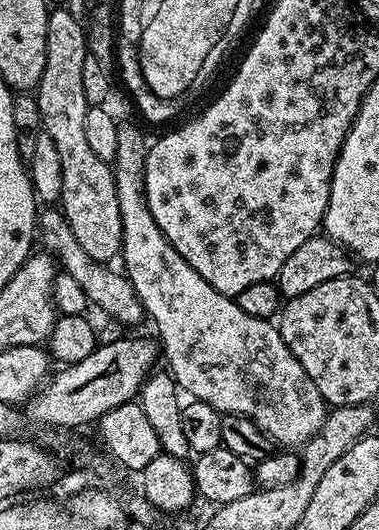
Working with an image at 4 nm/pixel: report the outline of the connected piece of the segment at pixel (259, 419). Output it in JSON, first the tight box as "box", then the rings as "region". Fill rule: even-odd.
{"box":[112,122,327,449],"region":[[[122,122],[119,126],[119,145],[115,148],[115,157],[112,161],[113,176],[115,177],[115,189],[119,197],[119,213],[121,214],[121,224],[123,225],[123,233],[121,234],[121,250],[119,252],[120,262],[125,262],[123,266],[123,274],[125,278],[131,281],[131,285],[135,289],[135,293],[139,297],[142,307],[145,308],[146,316],[157,326],[156,338],[159,340],[160,350],[163,352],[163,363],[173,382],[190,400],[198,403],[206,403],[221,412],[222,415],[243,415],[251,420],[264,435],[268,435],[274,444],[280,445],[285,449],[297,449],[306,444],[317,430],[321,427],[327,414],[327,404],[325,398],[319,393],[319,389],[315,389],[315,381],[311,381],[311,377],[307,377],[307,373],[303,369],[303,365],[299,365],[297,358],[291,353],[291,349],[287,349],[287,345],[283,341],[280,330],[270,320],[260,319],[259,317],[251,317],[247,313],[243,313],[243,309],[239,309],[236,298],[219,293],[219,289],[215,289],[211,285],[207,285],[207,281],[203,277],[199,277],[199,273],[195,273],[195,269],[191,269],[191,265],[187,265],[187,261],[183,261],[183,257],[179,257],[179,253],[171,245],[171,241],[167,241],[167,237],[163,237],[163,233],[159,229],[159,225],[155,225],[155,217],[151,217],[151,209],[145,200],[145,152],[147,150],[147,139],[141,136],[141,131],[133,123]]]}

